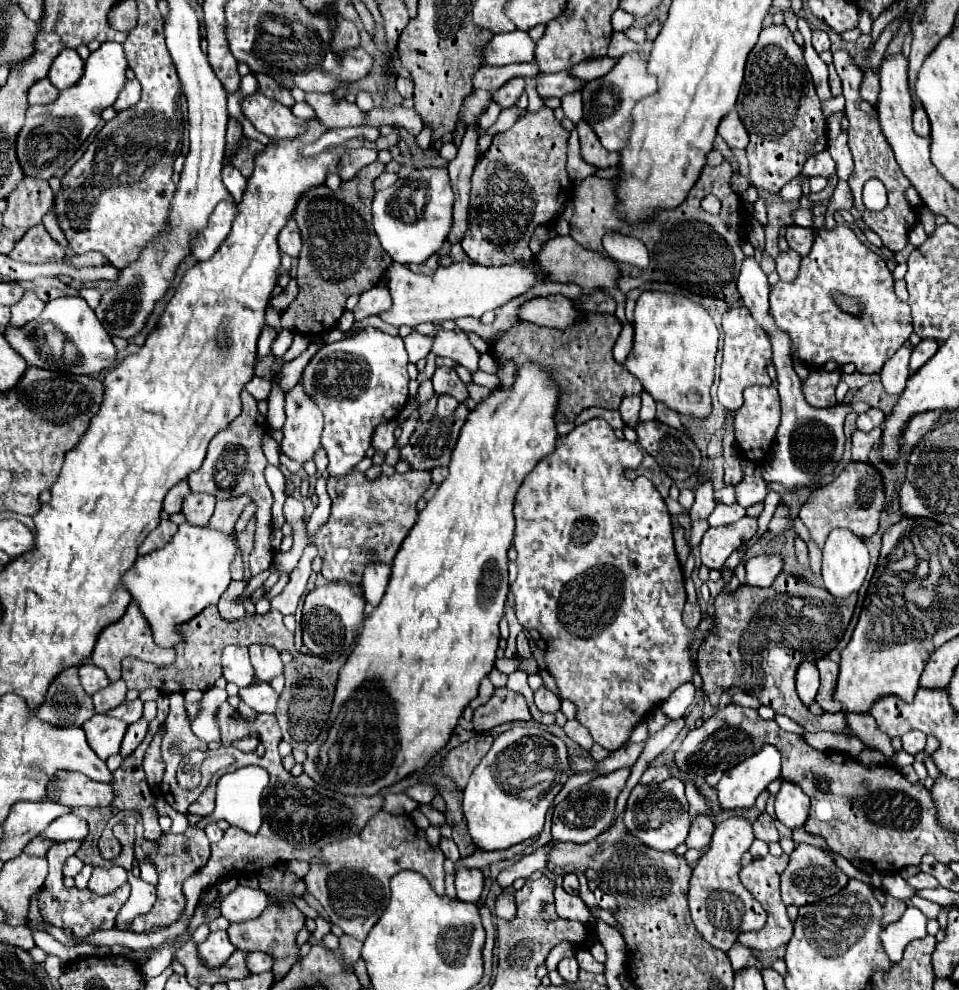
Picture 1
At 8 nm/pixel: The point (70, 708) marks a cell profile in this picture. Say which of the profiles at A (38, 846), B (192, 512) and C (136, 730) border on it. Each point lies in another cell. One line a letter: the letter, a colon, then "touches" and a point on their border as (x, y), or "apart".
A: apart
B: apart
C: apart

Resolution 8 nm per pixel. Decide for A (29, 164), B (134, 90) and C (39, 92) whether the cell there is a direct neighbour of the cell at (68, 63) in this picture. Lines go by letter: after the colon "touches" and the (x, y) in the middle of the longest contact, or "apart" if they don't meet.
A: touches (78, 81)
B: apart
C: touches (53, 84)

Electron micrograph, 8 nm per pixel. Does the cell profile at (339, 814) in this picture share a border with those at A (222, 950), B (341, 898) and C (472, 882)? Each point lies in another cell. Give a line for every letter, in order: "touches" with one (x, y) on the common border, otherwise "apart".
A: apart
B: touches (337, 840)
C: apart

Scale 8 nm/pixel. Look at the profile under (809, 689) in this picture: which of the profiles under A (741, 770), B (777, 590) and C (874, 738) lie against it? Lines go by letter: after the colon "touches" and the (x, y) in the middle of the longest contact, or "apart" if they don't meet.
A: apart
B: touches (795, 681)
C: apart

